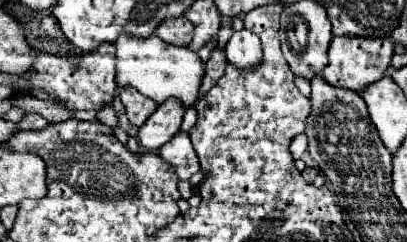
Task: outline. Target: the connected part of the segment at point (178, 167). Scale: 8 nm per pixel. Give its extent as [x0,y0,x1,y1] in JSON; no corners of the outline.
[160,132,200,180]

